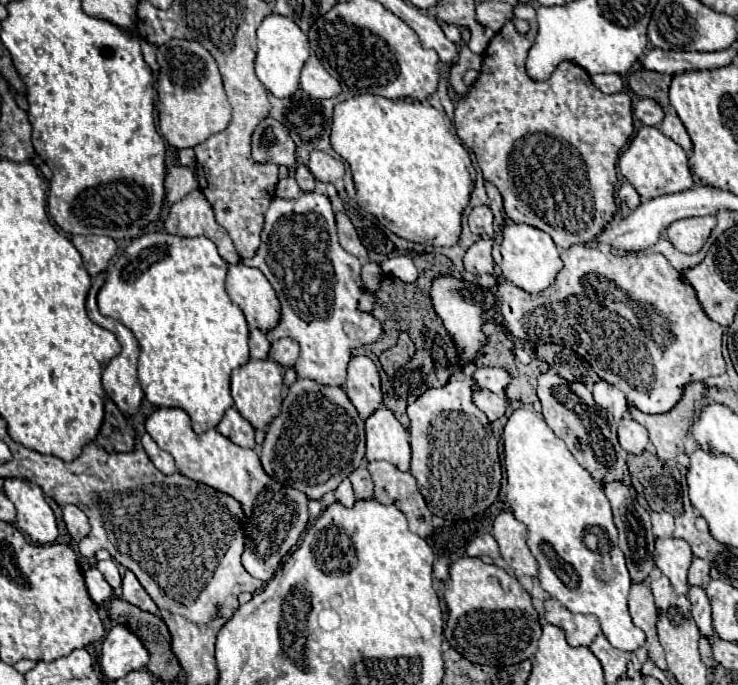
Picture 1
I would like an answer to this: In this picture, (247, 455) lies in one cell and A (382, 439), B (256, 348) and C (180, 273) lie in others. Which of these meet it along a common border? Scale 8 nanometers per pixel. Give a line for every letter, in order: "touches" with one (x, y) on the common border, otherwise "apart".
A: apart
B: apart
C: touches (189, 418)

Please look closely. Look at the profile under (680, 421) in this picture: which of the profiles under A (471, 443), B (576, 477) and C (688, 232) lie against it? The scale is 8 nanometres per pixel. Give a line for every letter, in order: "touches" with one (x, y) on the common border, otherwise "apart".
A: apart
B: apart
C: apart

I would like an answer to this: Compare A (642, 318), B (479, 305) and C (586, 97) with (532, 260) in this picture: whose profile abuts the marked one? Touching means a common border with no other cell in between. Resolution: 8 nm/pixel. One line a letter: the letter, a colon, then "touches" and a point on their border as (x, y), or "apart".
A: touches (547, 287)
B: apart
C: touches (539, 230)

